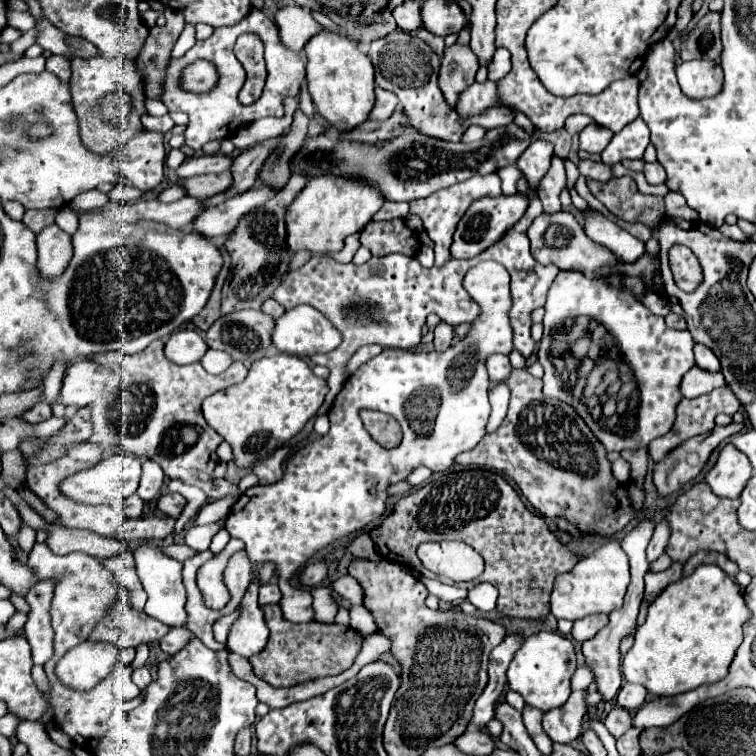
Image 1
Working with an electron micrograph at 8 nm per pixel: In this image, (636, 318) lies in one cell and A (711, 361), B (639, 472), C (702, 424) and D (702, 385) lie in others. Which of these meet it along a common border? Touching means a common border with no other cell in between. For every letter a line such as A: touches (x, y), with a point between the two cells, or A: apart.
A: touches (693, 353)
B: touches (632, 448)
C: touches (671, 424)
D: touches (681, 380)

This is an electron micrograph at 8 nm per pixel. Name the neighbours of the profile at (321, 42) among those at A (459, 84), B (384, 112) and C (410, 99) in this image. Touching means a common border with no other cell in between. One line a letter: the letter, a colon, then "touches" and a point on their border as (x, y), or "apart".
A: apart
B: touches (375, 103)
C: touches (373, 69)

